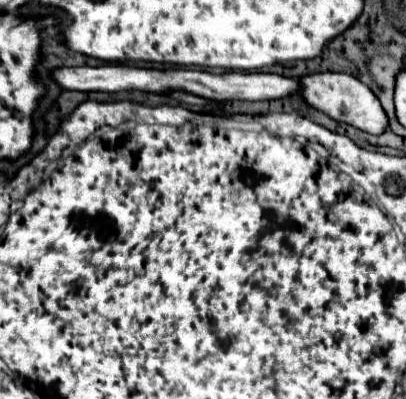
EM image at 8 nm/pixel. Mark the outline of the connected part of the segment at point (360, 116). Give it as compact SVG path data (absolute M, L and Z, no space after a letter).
M314 73L300 79L302 83L302 97L318 111L328 113L332 119L348 123L360 131L366 131L370 135L382 135L388 131L388 115L382 109L382 103L378 97L364 85L360 79L348 75L348 73Z

